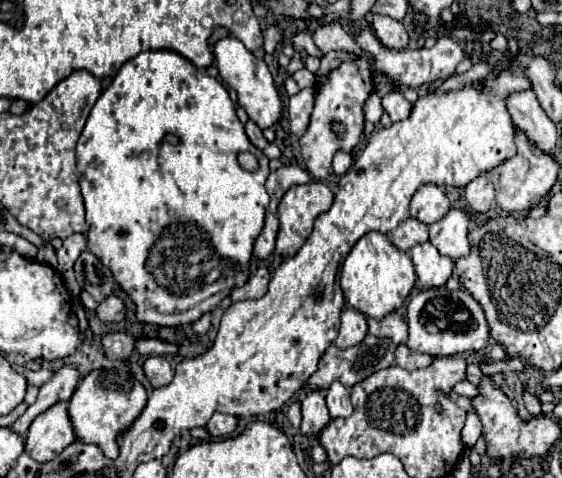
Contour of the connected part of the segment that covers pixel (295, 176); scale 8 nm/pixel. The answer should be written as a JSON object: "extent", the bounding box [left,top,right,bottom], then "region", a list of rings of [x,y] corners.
{"extent":[267,165,311,213],"region":[[[283,165],[281,169],[273,171],[269,177],[267,177],[267,193],[271,197],[271,203],[267,207],[269,213],[275,213],[277,211],[277,205],[281,201],[281,197],[293,187],[293,185],[305,185],[305,183],[311,183],[311,177],[309,173],[299,167],[299,165]]]}

